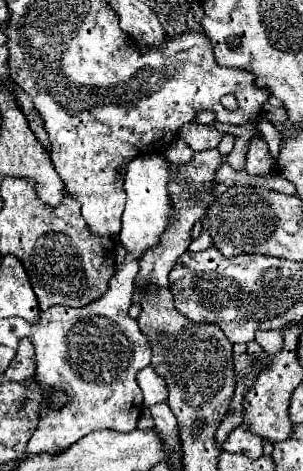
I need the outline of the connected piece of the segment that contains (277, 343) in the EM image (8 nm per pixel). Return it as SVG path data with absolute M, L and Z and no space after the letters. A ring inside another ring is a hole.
M258 330L255 340L261 344L265 353L273 356L283 348L283 330Z

